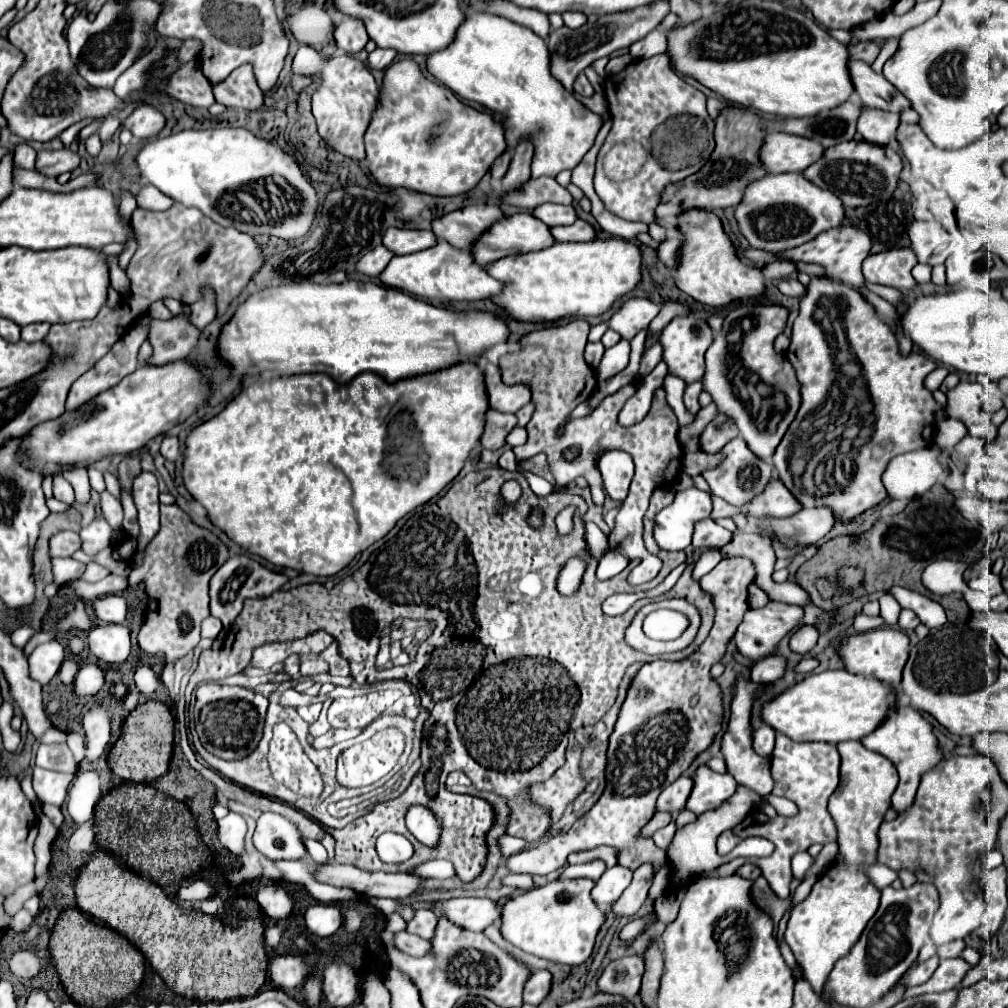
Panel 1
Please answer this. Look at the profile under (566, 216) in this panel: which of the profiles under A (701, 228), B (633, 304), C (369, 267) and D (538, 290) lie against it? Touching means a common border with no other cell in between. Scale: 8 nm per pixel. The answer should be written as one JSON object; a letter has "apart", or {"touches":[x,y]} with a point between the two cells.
{"A":"apart","B":"apart","C":"apart","D":"apart"}

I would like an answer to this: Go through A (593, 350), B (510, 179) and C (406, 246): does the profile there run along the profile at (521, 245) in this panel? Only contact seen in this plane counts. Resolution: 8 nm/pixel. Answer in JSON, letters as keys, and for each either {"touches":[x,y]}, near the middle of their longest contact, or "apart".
{"A":"apart","B":"apart","C":"apart"}

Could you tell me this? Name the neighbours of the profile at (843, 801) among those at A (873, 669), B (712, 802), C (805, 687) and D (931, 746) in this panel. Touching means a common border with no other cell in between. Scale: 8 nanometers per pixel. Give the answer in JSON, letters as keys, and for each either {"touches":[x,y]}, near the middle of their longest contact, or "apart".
{"A":"apart","B":"apart","C":{"touches":[847,740]},"D":{"touches":[889,761]}}

